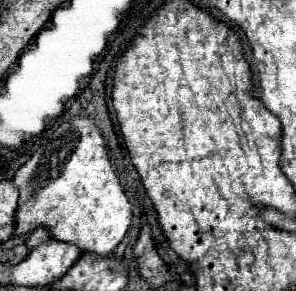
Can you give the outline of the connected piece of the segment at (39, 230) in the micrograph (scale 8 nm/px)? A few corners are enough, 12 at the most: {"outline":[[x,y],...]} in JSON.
{"outline":[[36,227],[26,245],[34,249],[50,235],[48,227]]}

